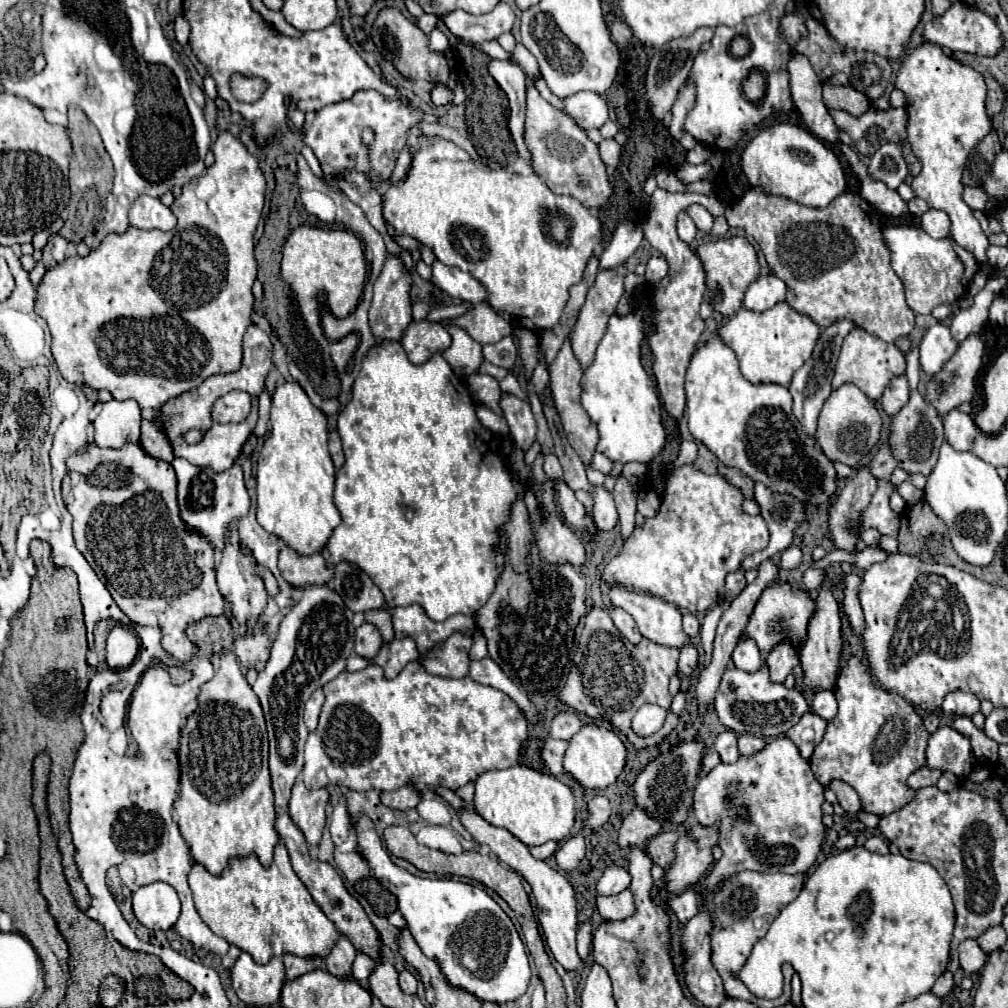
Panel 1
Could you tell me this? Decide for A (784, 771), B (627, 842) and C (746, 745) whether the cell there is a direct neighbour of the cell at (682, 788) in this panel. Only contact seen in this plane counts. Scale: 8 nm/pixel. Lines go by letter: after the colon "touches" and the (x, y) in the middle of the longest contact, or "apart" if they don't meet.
A: touches (692, 799)
B: touches (647, 814)
C: apart

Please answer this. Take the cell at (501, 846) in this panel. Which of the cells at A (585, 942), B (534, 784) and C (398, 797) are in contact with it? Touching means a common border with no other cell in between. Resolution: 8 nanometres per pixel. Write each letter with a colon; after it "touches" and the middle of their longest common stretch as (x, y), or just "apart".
A: touches (577, 948)
B: touches (500, 827)
C: apart

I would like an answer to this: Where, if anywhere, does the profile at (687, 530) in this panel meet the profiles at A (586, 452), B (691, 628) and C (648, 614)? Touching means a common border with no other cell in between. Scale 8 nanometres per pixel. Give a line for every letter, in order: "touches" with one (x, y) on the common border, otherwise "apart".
A: apart
B: touches (690, 612)
C: touches (665, 600)

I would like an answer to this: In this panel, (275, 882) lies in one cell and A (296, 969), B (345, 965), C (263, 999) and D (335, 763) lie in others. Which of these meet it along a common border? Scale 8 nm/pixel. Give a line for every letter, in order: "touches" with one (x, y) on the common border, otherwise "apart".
A: touches (302, 954)
B: touches (332, 945)
C: touches (256, 961)
D: apart

